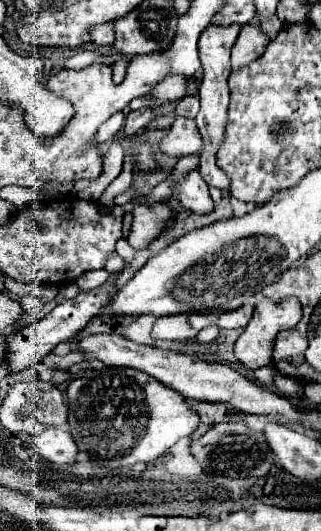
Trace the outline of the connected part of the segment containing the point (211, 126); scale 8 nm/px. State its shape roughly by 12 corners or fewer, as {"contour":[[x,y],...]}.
{"contour":[[208,25],[200,35],[200,173],[228,191],[216,165],[228,109],[230,49],[240,25]]}

